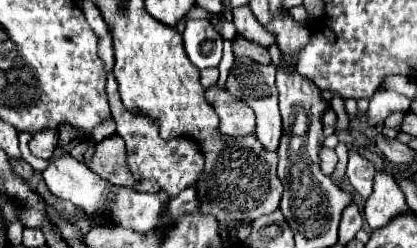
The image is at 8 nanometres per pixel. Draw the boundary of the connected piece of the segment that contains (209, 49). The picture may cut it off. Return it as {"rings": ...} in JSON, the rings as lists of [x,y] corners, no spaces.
{"rings":[[[189,20],[183,32],[183,42],[189,60],[199,70],[221,62],[223,38],[209,20]]]}

